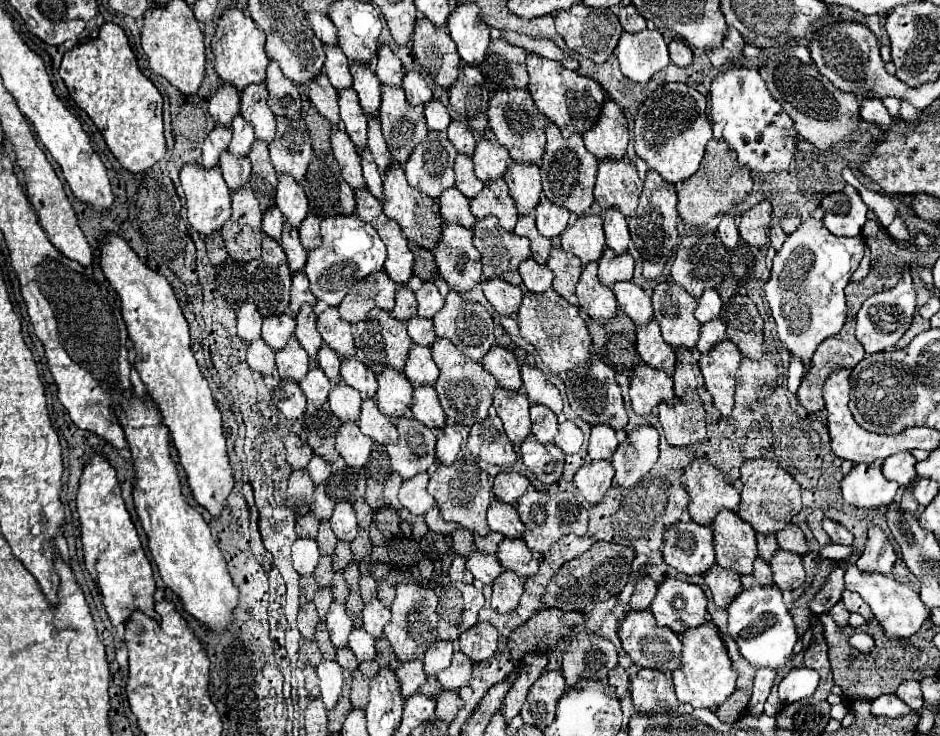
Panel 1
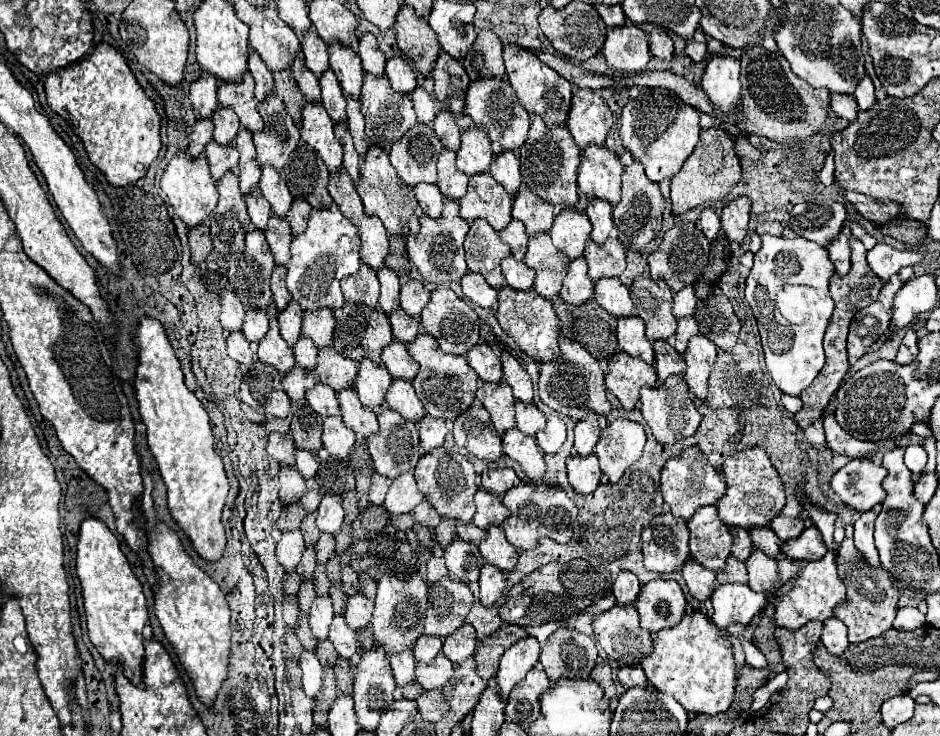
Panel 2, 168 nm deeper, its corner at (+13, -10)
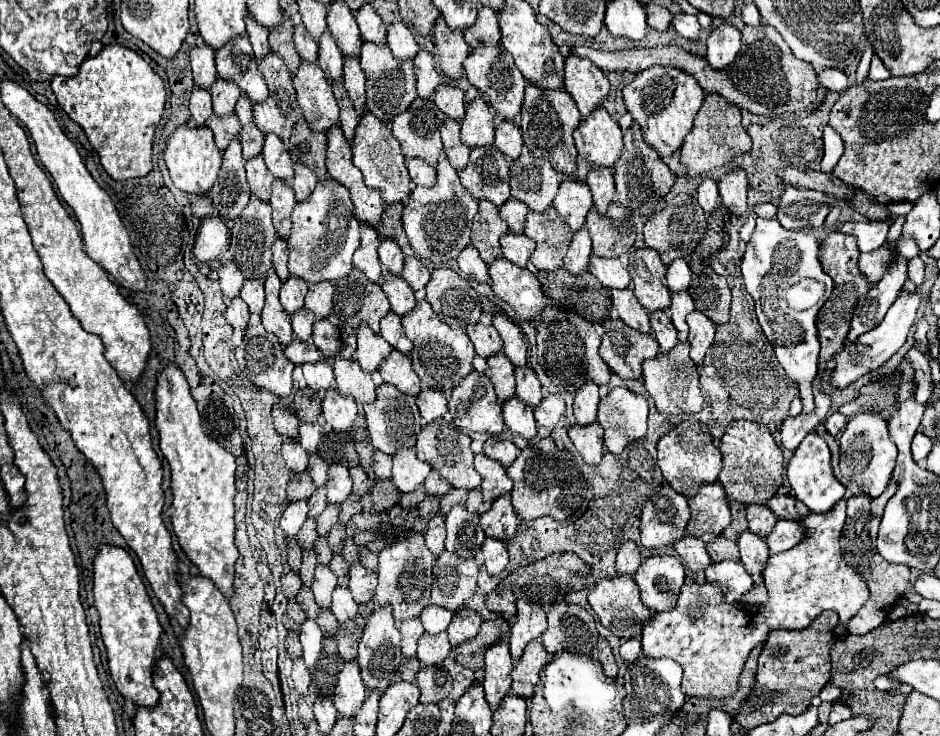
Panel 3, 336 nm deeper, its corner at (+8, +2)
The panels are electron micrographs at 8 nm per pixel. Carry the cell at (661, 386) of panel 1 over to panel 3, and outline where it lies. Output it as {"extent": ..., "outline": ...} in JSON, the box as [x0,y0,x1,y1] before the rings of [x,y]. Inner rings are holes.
{"extent":[599,318,659,380],"outline":[[[619,318],[603,320],[603,338],[599,346],[599,356],[607,366],[623,380],[641,378],[641,364],[647,358],[655,358],[659,344],[651,334],[635,332],[627,328]]]}

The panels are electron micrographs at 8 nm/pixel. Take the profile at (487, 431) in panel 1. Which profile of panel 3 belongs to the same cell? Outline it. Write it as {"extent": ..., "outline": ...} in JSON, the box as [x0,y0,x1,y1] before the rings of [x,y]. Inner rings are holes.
{"extent":[449,370,505,434],"outline":[[[475,370],[453,388],[449,414],[453,416],[455,426],[463,430],[499,434],[505,428],[501,404],[497,402],[491,380]]]}

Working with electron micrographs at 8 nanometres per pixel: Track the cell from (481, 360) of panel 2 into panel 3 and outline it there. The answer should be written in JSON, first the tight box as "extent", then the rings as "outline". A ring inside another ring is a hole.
{"extent":[467,322,503,358],"outline":[[[481,322],[469,324],[467,334],[475,346],[475,354],[479,354],[483,358],[497,354],[503,348],[503,342],[493,326],[483,326]]]}

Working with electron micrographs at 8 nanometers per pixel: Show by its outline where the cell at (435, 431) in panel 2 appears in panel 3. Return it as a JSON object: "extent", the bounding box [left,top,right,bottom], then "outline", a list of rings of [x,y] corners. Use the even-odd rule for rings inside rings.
{"extent":[417,388,447,422],"outline":[[[423,388],[417,396],[417,406],[425,422],[433,422],[447,412],[447,394],[435,388]]]}

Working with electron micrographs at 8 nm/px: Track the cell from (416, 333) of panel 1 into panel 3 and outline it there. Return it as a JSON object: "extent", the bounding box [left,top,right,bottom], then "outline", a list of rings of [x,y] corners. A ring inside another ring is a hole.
{"extent":[381,272,415,316],"outline":[[[385,272],[381,288],[383,288],[383,292],[387,294],[387,298],[391,302],[391,310],[393,312],[403,316],[405,312],[413,310],[413,306],[415,306],[413,290],[401,276],[391,276],[389,272]]]}

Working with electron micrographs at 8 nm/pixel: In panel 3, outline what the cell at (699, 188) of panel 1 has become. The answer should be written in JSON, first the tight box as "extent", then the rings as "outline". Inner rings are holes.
{"extent":[681,94,751,178],"outline":[[[705,94],[703,106],[695,116],[695,124],[691,132],[685,136],[685,142],[681,146],[681,164],[687,168],[689,178],[701,178],[701,174],[725,166],[729,160],[735,160],[749,148],[751,148],[751,138],[741,124],[739,108],[723,100],[723,96],[719,94]]]}

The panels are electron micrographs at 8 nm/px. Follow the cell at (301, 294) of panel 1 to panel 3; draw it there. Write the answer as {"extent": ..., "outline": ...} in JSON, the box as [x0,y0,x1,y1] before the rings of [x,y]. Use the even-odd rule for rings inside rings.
{"extent":[273,238,289,282],"outline":[[[277,238],[273,242],[273,268],[277,272],[277,276],[281,278],[281,282],[287,280],[289,270],[287,270],[287,242],[283,238]]]}

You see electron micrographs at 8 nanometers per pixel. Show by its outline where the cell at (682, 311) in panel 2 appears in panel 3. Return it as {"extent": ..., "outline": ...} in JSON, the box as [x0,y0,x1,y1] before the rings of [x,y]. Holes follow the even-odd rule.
{"extent":[667,258,691,292],"outline":[[[683,258],[673,260],[671,266],[667,266],[667,288],[671,292],[683,292],[689,288],[689,284],[691,284],[689,264]]]}

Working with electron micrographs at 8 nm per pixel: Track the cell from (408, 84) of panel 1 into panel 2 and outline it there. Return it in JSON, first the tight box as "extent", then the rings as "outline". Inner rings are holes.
{"extent":[386,56,416,94],"outline":[[[394,56],[386,62],[386,76],[388,76],[394,92],[398,92],[398,94],[412,94],[416,88],[414,70],[400,56]]]}

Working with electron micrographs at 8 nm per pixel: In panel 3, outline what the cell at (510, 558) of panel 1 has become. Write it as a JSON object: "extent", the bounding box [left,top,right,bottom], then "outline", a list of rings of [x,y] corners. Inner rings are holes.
{"extent":[481,496,519,540],"outline":[[[499,496],[487,512],[481,514],[481,526],[487,536],[497,540],[509,540],[515,536],[519,516],[513,510],[509,496]]]}

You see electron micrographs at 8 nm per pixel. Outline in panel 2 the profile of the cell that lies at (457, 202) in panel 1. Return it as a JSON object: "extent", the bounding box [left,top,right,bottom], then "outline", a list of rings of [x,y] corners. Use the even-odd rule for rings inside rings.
{"extent":[414,184,444,220],"outline":[[[418,184],[414,188],[414,194],[416,194],[416,200],[418,200],[418,204],[420,204],[420,208],[422,208],[422,212],[426,216],[432,216],[436,220],[438,214],[442,214],[444,196],[438,190],[438,186],[434,186],[434,184]]]}

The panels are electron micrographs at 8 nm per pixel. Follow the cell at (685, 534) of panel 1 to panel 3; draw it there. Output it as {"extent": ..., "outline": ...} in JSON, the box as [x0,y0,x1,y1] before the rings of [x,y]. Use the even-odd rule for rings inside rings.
{"extent":[641,482,689,546],"outline":[[[663,482],[641,510],[641,544],[667,546],[685,536],[689,520],[687,498]]]}

